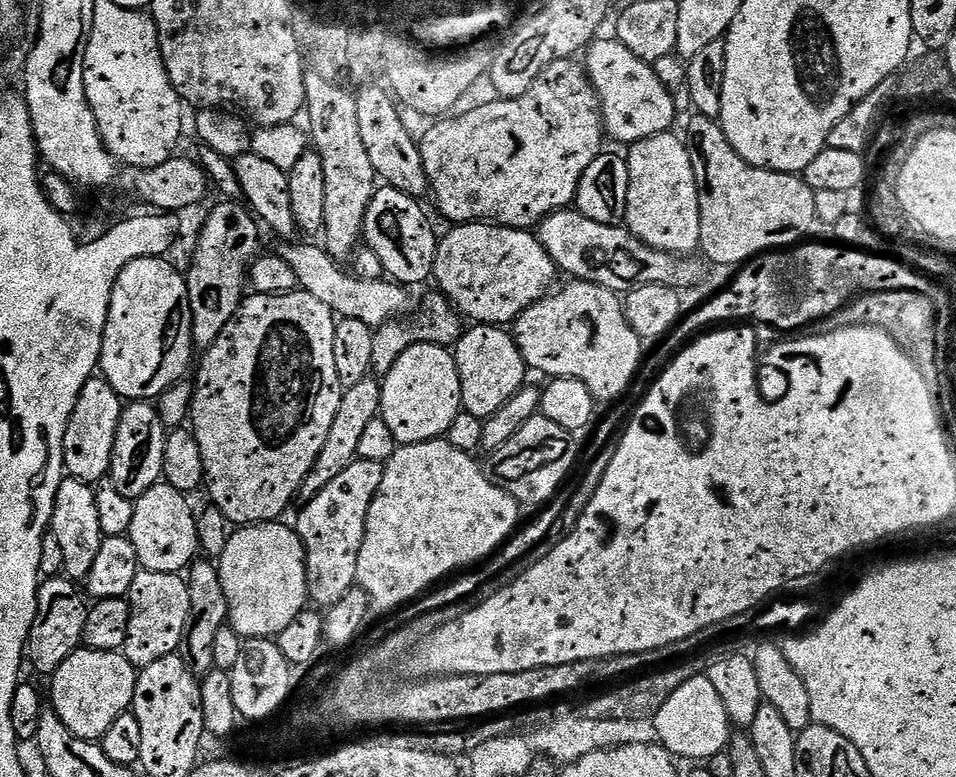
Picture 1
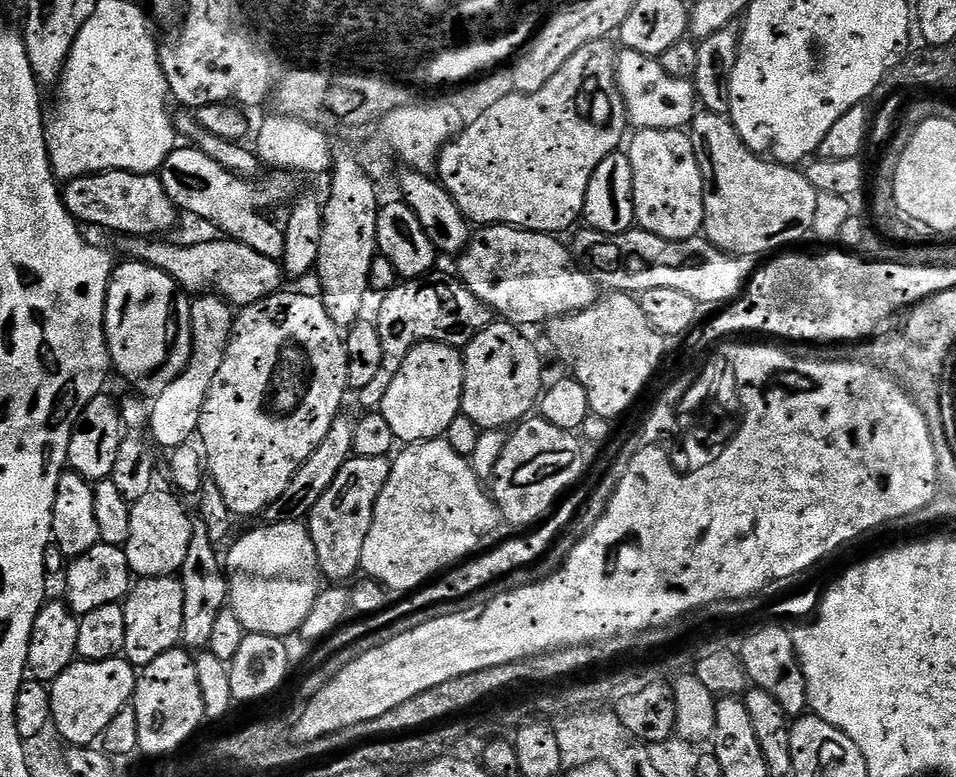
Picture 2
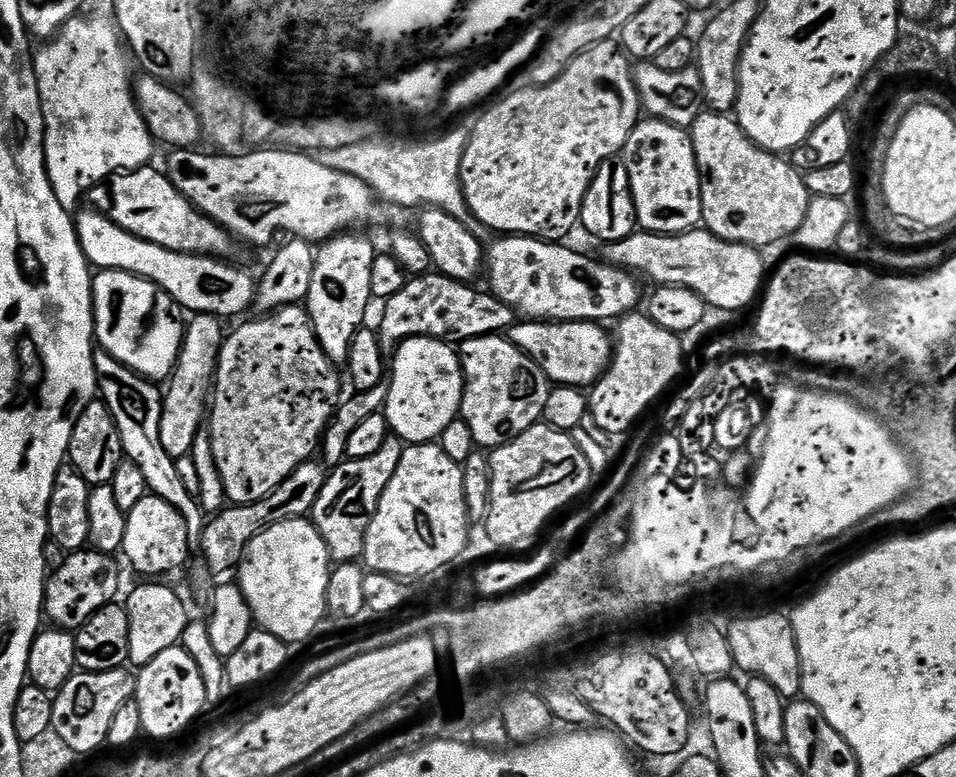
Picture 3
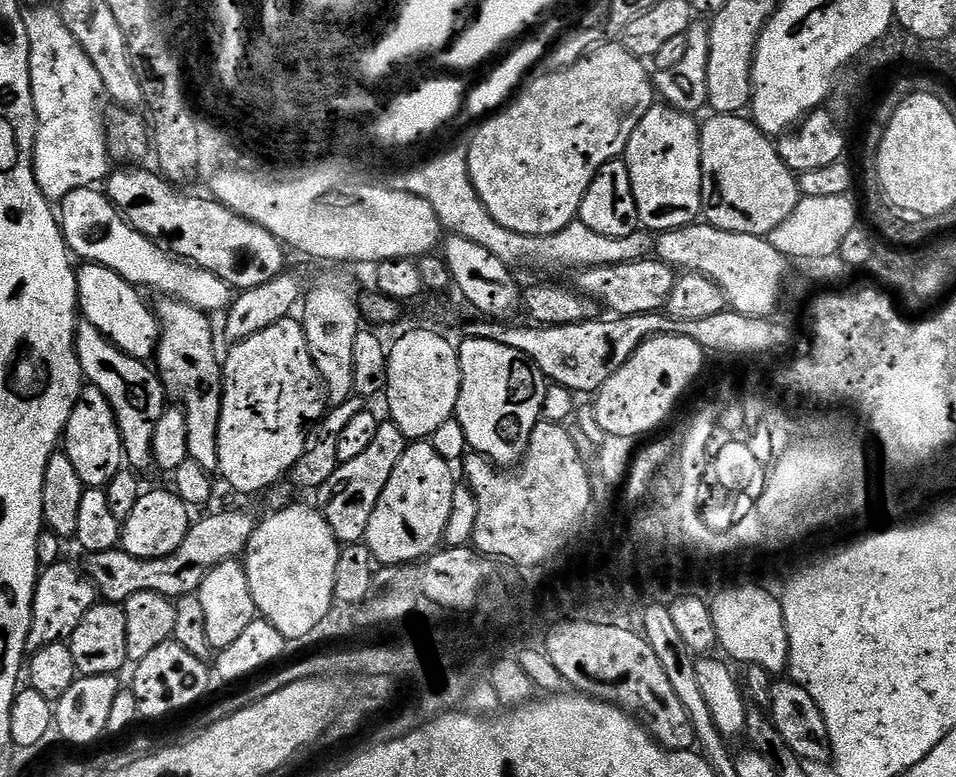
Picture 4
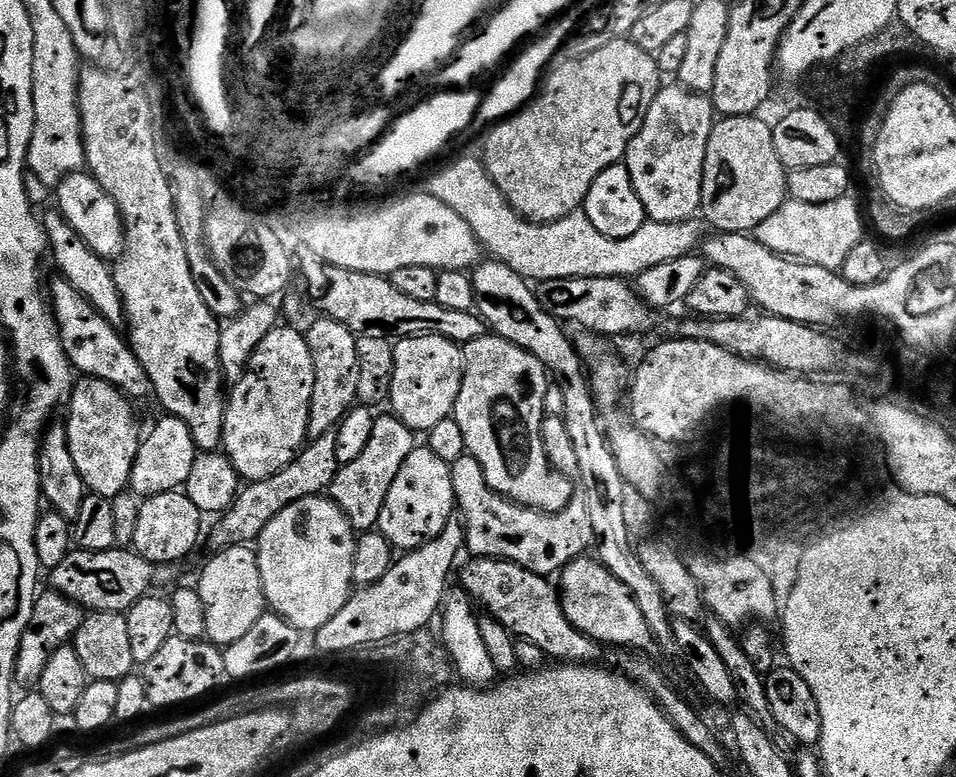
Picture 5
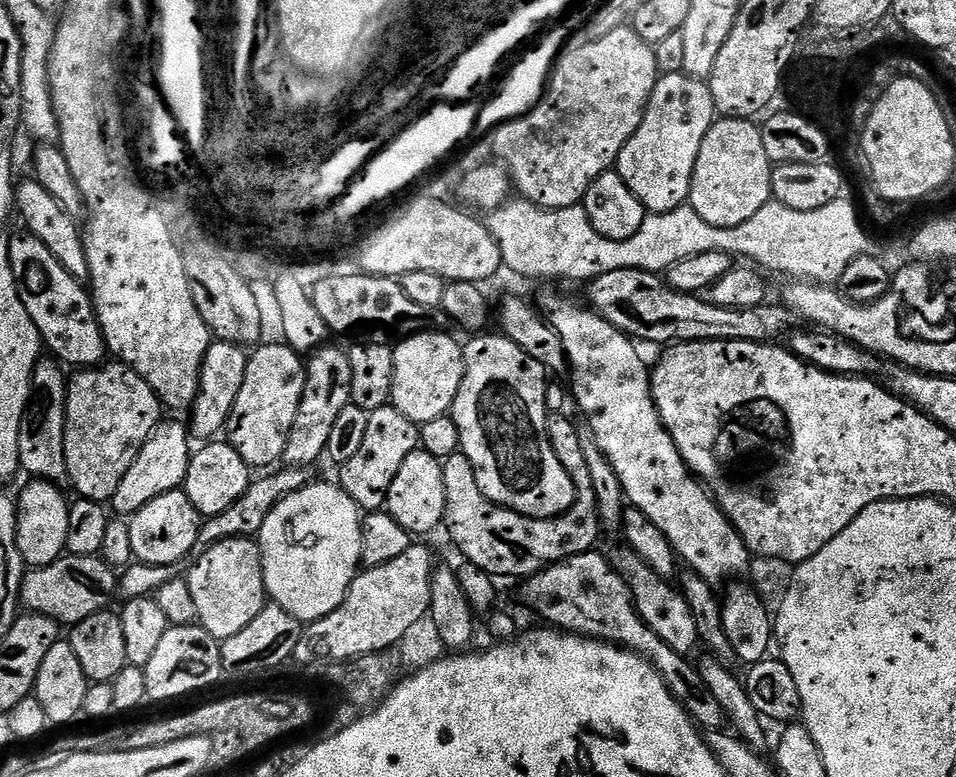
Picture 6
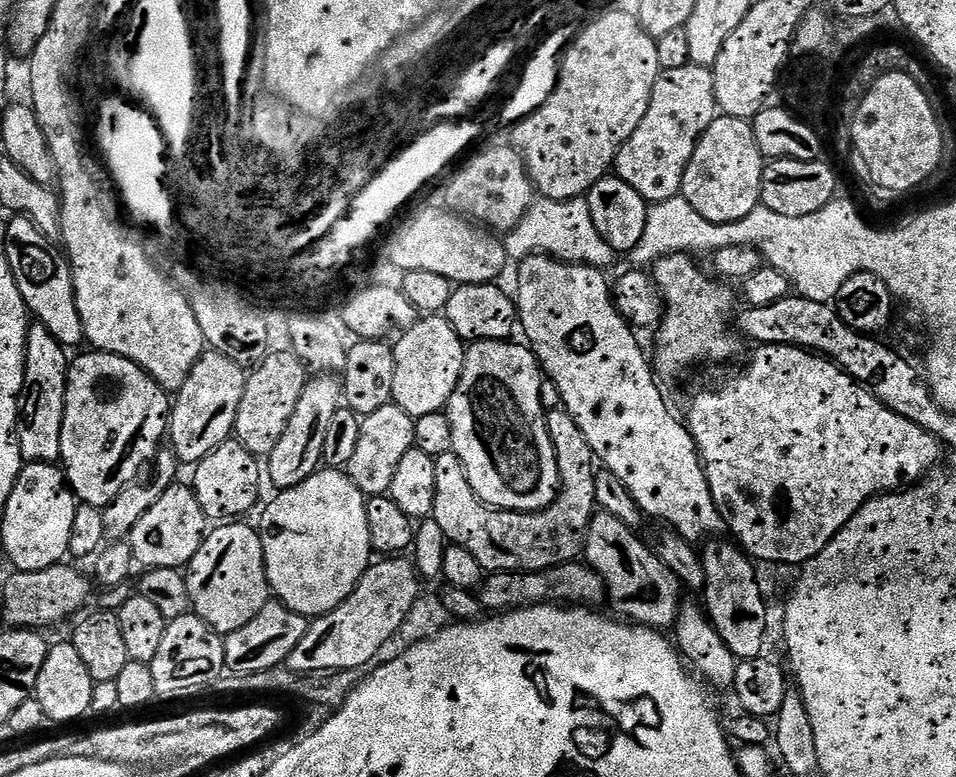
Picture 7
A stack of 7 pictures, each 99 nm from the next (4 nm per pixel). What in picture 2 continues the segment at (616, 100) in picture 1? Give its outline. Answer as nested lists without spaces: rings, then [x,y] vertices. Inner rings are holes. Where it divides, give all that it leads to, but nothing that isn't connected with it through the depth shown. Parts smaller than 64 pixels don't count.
[[[621,51],[616,58],[616,81],[624,99],[629,125],[639,130],[687,129],[698,111],[698,97],[693,81],[670,78],[659,59],[637,52]]]

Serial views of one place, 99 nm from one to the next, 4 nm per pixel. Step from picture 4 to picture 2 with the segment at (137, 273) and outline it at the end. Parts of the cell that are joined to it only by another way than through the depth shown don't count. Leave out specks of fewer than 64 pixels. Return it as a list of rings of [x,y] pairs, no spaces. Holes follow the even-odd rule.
[[[148,238],[133,239],[131,255],[174,278],[177,289],[188,294],[215,294],[229,305],[243,310],[267,296],[276,295],[281,291],[283,284],[280,283],[286,280],[281,261],[266,258],[258,254],[258,250],[250,250],[250,246],[231,238],[219,238],[208,245],[189,248],[177,242],[167,244],[164,240],[167,239],[160,238],[155,242]]]

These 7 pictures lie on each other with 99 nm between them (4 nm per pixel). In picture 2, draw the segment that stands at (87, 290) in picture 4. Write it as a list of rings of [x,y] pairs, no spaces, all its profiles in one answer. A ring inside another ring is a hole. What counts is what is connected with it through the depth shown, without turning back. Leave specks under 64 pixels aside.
[[[129,259],[129,264],[117,263],[108,280],[108,293],[104,303],[104,343],[108,345],[108,359],[111,367],[133,388],[133,393],[144,398],[154,398],[188,364],[188,355],[192,352],[192,323],[189,297],[178,295],[174,278],[143,260]],[[176,328],[176,352],[172,352],[172,331]]]

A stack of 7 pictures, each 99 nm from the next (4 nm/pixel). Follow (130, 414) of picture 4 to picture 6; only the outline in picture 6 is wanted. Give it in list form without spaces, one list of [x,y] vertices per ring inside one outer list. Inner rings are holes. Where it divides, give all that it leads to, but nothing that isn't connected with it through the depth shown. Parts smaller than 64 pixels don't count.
[[[23,235],[7,241],[8,261],[22,306],[26,306],[26,314],[30,314],[43,347],[47,351],[49,348],[53,352],[49,353],[65,365],[80,364],[76,366],[84,370],[99,365],[105,359],[106,349],[100,323],[96,321],[96,312],[92,309],[89,289],[75,280],[70,270],[66,270],[66,266],[62,266],[62,262],[58,262],[48,247],[38,242],[38,238]]]

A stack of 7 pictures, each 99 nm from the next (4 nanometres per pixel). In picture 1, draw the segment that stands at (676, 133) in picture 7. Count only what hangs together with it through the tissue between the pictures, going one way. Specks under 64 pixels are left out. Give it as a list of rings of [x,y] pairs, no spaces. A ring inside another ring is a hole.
[[[669,130],[640,140],[627,149],[630,190],[626,194],[626,218],[629,232],[652,248],[663,252],[692,254],[700,248],[700,187],[692,165],[689,145]]]

